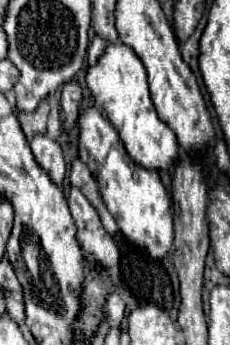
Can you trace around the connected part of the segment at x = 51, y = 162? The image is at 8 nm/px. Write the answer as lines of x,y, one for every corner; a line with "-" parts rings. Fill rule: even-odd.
35,134
33,140
29,142
33,156
37,164
49,174
49,178
61,186
63,176
65,176
65,160
63,160
63,150
57,140
51,140
45,134

